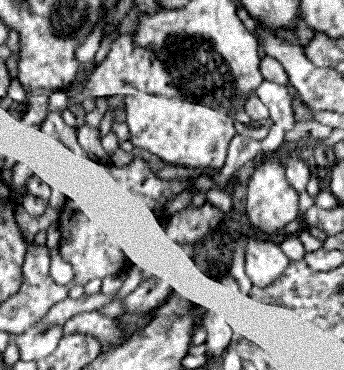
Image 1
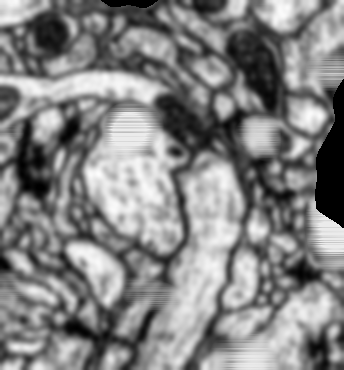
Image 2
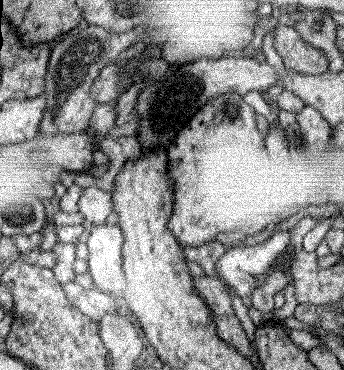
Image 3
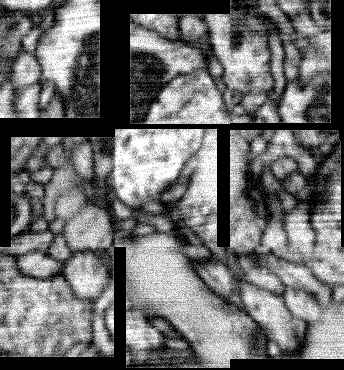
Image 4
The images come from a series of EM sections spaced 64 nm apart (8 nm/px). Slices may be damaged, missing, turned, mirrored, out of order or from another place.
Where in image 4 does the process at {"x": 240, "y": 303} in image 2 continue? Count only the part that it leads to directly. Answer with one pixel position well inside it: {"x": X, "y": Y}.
{"x": 89, "y": 233}

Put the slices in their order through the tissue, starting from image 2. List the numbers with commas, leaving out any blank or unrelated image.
2, 3, 4, 1

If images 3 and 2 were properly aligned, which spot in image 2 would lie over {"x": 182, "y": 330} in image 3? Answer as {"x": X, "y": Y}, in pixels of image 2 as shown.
{"x": 164, "y": 347}

